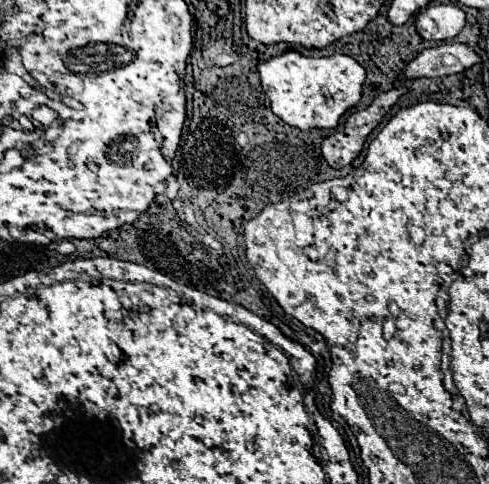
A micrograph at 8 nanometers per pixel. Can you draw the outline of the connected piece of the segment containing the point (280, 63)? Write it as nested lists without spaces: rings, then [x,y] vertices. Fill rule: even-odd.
[[[287,50],[257,64],[259,80],[271,100],[271,110],[285,124],[299,130],[307,128],[335,128],[339,118],[361,100],[361,86],[365,70],[351,56],[333,54],[325,58],[303,56],[301,52]]]

